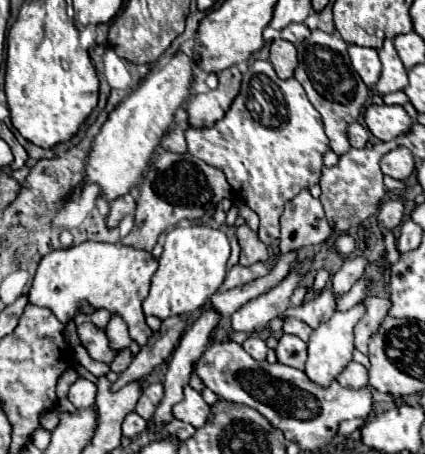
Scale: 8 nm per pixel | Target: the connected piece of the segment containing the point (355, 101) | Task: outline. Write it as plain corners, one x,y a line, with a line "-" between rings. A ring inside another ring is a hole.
312,31
312,35
298,45
298,67
294,71
294,77
304,87
308,101
322,115
324,131
330,141
328,147
336,155
348,153
350,143
346,137
346,127
358,119
368,99
368,87
358,77
358,73
354,73
350,65
350,59
346,53
346,41
324,31

